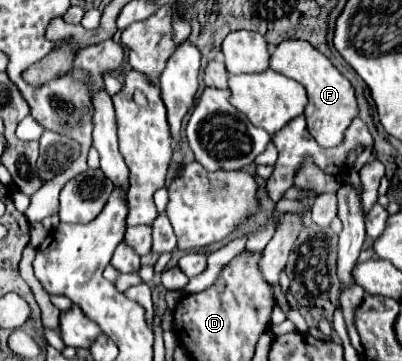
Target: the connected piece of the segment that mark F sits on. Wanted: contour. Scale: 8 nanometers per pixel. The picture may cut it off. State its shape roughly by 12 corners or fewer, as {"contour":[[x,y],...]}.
{"contour":[[307,41],[273,51],[271,69],[309,97],[321,147],[343,143],[359,115],[353,85]]}

